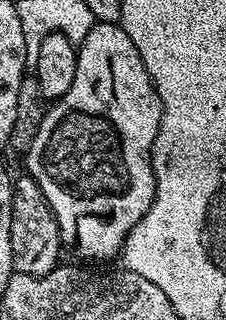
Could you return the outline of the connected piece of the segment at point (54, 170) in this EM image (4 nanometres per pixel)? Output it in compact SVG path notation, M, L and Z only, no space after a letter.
M95 23L89 34L77 45L77 49L76 78L68 92L47 107L43 122L40 123L40 128L36 131L36 136L33 138L30 148L24 152L24 158L26 158L25 171L36 182L36 186L40 186L40 190L44 190L44 198L48 198L48 206L52 206L52 214L56 214L56 222L60 226L63 245L69 251L71 248L76 255L83 256L86 259L83 261L98 262L94 260L110 260L113 256L115 259L121 253L122 247L126 245L128 234L134 229L136 222L140 222L140 218L144 218L144 214L152 206L154 191L156 190L152 153L156 142L156 134L160 130L162 103L158 97L156 86L136 50L132 38L128 38L128 34L121 23Z

